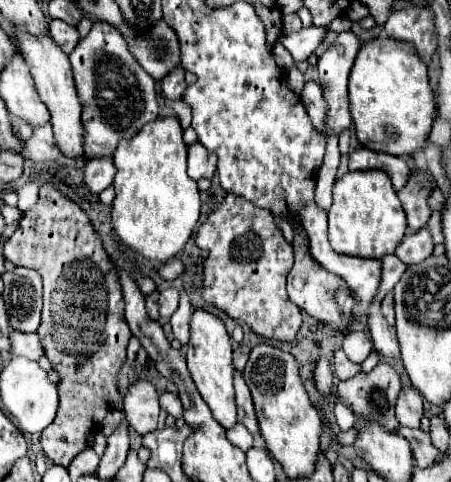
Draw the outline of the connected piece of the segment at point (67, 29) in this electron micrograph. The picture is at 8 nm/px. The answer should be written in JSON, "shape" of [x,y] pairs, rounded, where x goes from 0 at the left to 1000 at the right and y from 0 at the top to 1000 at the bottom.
{"shape":[[[113,39],[109,44],[109,60],[113,60],[113,77],[122,81],[122,89],[144,106],[157,110],[157,102],[171,93],[175,85],[175,68],[162,52],[135,44],[135,39]]]}

